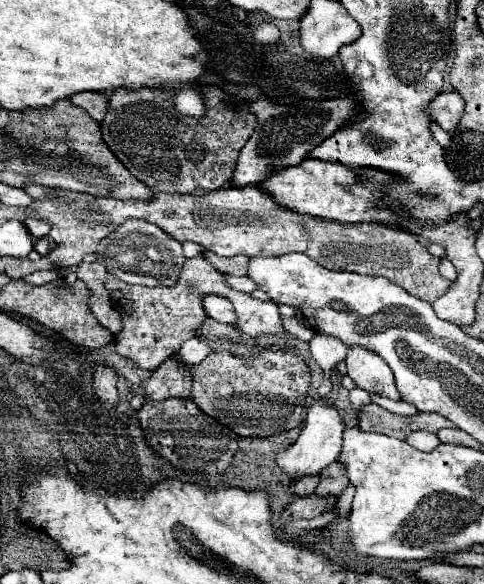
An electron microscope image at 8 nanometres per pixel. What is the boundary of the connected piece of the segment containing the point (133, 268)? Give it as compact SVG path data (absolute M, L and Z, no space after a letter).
M128 219L112 233L112 249L96 249L96 259L106 265L106 269L118 275L126 283L138 283L146 287L174 285L182 269L184 253L182 245L166 235L160 227L146 223L142 219Z

